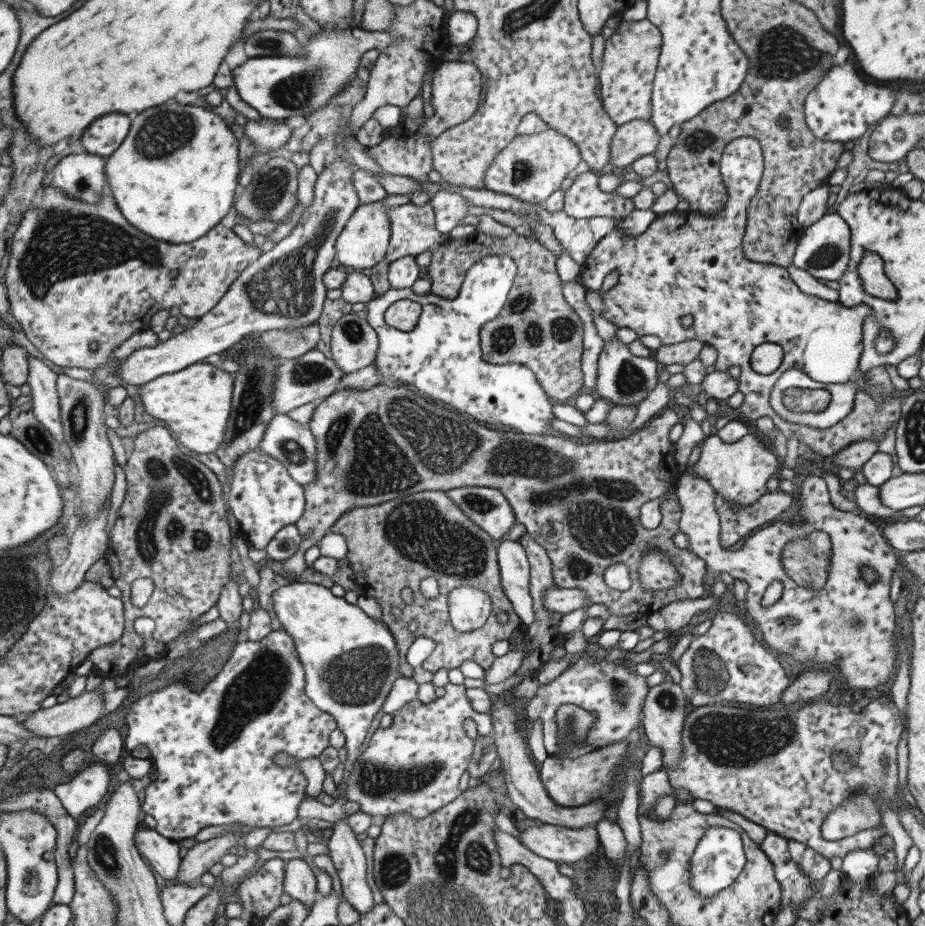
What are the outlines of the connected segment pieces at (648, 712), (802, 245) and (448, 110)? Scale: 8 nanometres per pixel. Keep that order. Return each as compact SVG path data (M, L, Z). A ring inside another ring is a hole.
M671 679L649 688L646 700L642 704L642 724L644 732L650 740L650 746L656 746L662 752L662 768L676 767L680 763L682 750L684 750L682 747L684 720L694 708L695 706L691 705L688 697L684 695L682 687L673 683Z
M838 213L824 214L818 222L804 228L802 238L794 252L793 264L796 268L806 270L814 278L840 280L848 268L850 260L850 227Z
M470 60L442 62L433 71L431 102L434 106L432 116L421 117L419 120L406 119L403 116L395 127L386 131L385 137L378 145L368 147L369 155L387 174L394 176L410 176L418 184L431 182L428 174L434 170L432 165L432 142L458 124L466 122L477 111L482 92L483 76L478 66Z

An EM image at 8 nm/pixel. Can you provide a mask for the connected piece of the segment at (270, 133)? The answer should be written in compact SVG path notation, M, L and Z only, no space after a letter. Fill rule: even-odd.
M261 117L248 120L242 126L244 134L251 141L251 146L260 153L266 153L282 147L290 138L291 129L281 120Z

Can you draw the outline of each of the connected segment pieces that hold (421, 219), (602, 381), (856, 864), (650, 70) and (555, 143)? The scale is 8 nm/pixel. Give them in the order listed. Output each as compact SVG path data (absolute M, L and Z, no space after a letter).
M411 202L394 206L388 210L392 234L390 246L385 256L389 264L405 256L417 257L426 250L433 251L449 233L440 233L436 229L435 212L431 202L416 206Z
M616 336L604 343L602 353L599 355L597 369L593 373L596 382L595 396L608 399L615 405L636 405L644 400L648 393L658 384L661 365L651 356L642 358L630 356L629 347Z
M856 849L844 856L841 871L852 882L864 883L880 873L878 864L880 864L880 855L873 849Z
M647 18L622 21L616 32L605 39L602 70L597 72L601 83L604 108L614 124L628 124L631 120L651 120L652 90L661 52L662 37L658 27Z
M550 126L530 134L516 135L486 170L484 188L518 197L526 203L542 204L550 194L560 188L564 178L580 164L581 154L574 142L558 129Z

